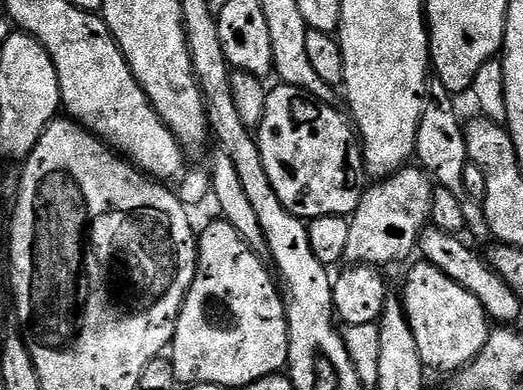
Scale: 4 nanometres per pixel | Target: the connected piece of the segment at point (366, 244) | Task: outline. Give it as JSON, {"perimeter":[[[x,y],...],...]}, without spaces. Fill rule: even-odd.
{"perimeter":[[[420,167],[399,169],[389,177],[370,184],[361,197],[359,207],[355,207],[349,217],[351,231],[347,238],[344,260],[350,266],[374,267],[386,267],[396,261],[408,262],[418,248],[422,231],[430,224],[429,200],[433,197],[434,188],[429,174]]]}

